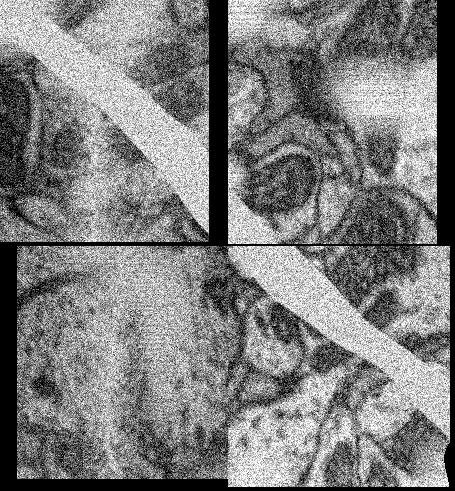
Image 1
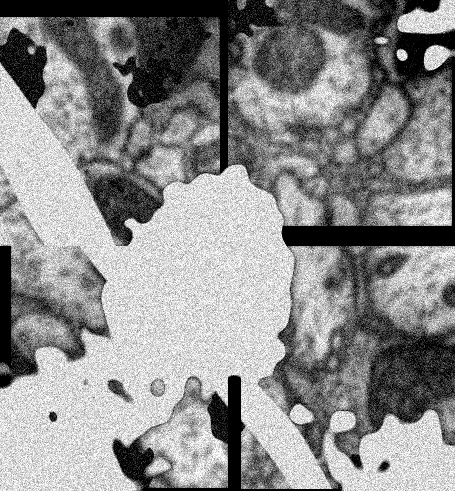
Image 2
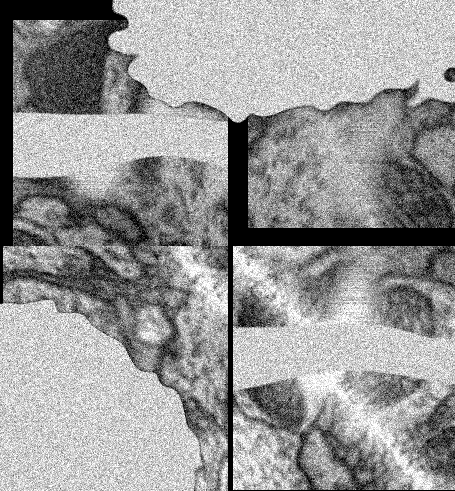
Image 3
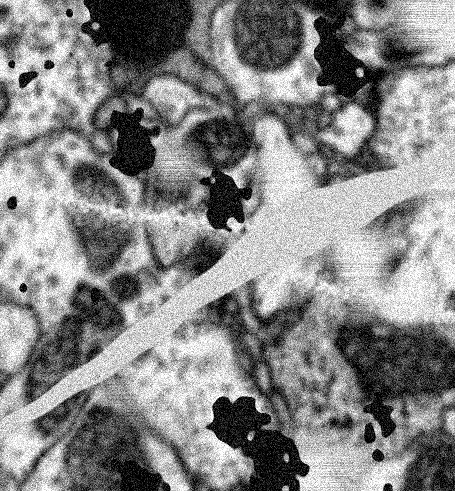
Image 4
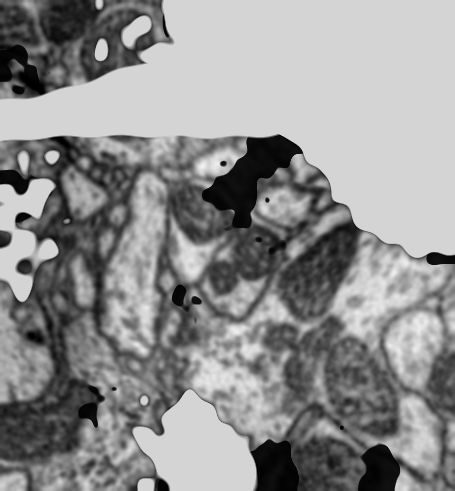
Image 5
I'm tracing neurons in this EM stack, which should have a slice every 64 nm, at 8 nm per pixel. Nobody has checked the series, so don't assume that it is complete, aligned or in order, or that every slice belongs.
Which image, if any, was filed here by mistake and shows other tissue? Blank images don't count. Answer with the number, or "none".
none

